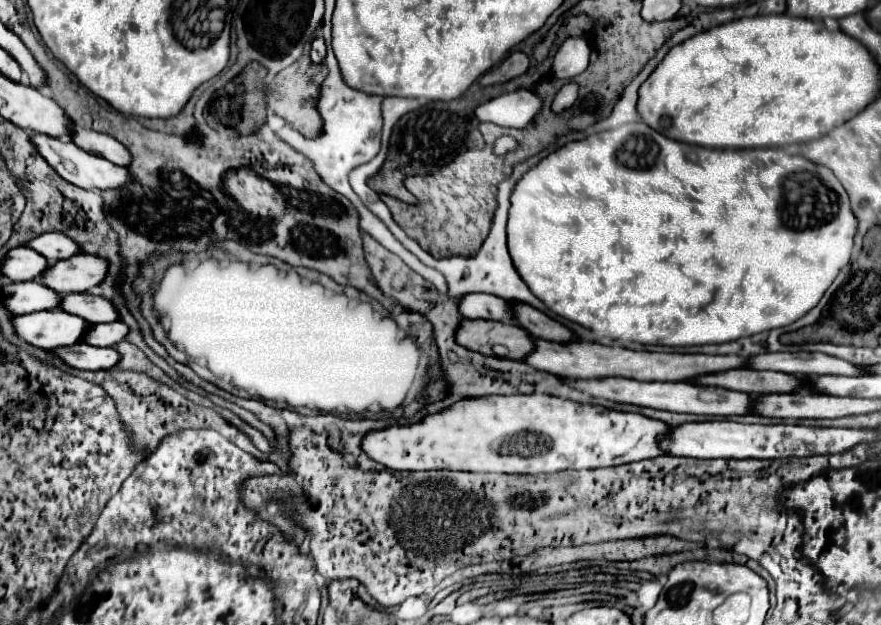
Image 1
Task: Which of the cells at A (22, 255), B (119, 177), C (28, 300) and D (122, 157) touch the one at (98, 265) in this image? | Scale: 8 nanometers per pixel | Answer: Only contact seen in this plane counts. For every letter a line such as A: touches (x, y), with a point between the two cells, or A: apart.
A: touches (43, 271)
B: apart
C: touches (51, 288)
D: apart

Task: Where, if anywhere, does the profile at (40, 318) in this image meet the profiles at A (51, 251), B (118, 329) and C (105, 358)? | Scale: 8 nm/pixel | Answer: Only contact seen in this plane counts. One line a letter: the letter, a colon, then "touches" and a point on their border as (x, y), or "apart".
A: apart
B: touches (86, 333)
C: touches (69, 345)

